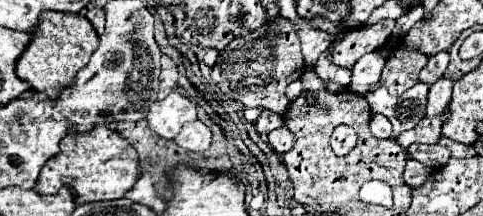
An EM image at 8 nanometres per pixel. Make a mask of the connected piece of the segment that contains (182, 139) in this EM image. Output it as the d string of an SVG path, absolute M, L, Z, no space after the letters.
M193 121L193 123L185 123L181 133L175 137L175 143L187 151L193 153L203 153L209 149L211 145L211 131L205 123L201 121Z

